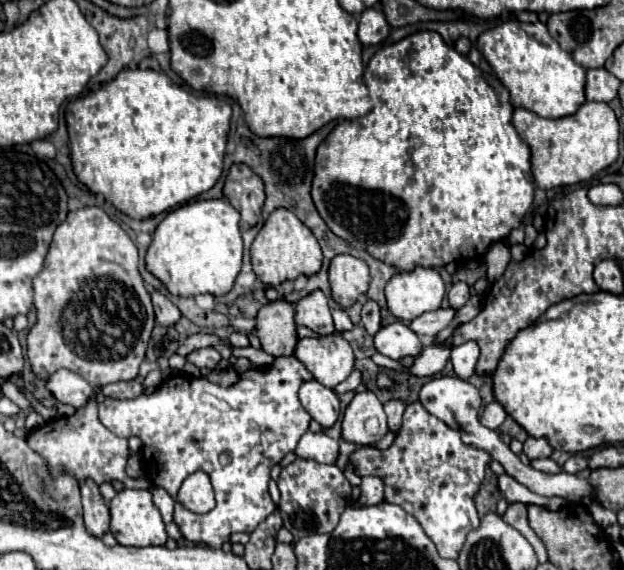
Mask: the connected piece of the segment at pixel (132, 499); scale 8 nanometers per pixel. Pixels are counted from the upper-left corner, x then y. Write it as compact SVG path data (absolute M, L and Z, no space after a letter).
M122 489L110 501L110 531L120 545L130 547L148 547L148 545L164 545L168 535L162 521L160 511L152 503L152 493L148 489Z

